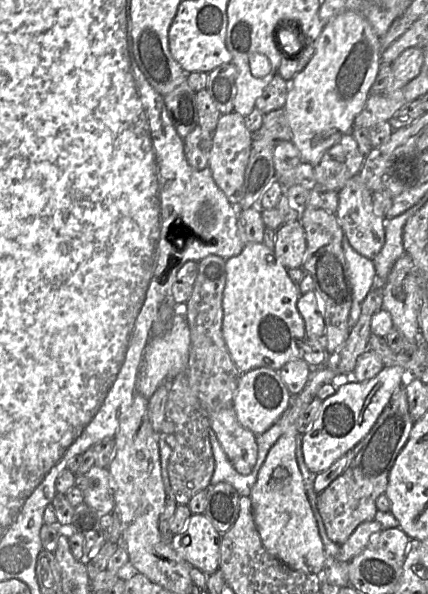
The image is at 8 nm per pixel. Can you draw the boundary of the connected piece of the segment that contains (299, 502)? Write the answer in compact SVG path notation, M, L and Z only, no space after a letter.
M312 367L302 392L296 396L291 395L289 426L269 451L250 495L255 523L266 551L292 569L305 574L322 576L327 567L327 559L296 459L297 439L301 435L297 431L296 423L301 412L316 398L321 386L338 383L339 380L353 380L353 378L341 376L337 367Z

